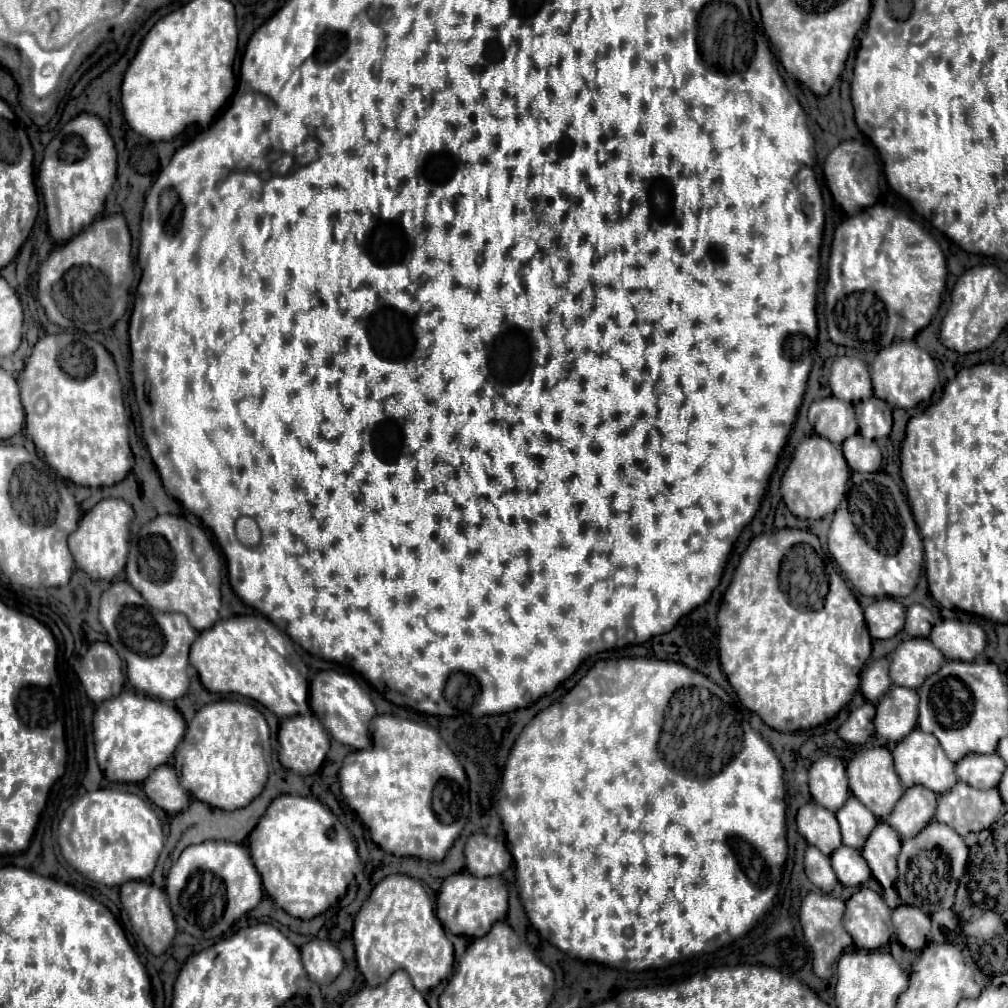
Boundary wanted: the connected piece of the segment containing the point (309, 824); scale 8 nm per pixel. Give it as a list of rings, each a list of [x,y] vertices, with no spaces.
[[[283,794],[269,804],[267,812],[249,836],[249,852],[255,862],[255,868],[261,874],[265,892],[275,900],[277,906],[281,906],[293,918],[311,920],[325,912],[329,906],[333,906],[347,892],[347,884],[353,878],[353,870],[359,864],[359,856],[353,836],[333,836],[335,820],[337,818],[333,816],[333,812],[318,799]]]

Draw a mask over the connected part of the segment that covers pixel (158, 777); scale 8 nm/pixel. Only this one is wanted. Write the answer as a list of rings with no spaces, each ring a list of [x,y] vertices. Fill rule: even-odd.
[[[159,766],[143,784],[147,798],[169,814],[177,814],[189,806],[191,796],[181,788],[179,778],[171,766]]]

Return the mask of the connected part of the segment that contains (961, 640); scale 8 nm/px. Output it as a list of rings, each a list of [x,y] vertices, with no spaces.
[[[943,620],[933,626],[931,642],[949,660],[975,660],[985,650],[985,632],[973,622]]]

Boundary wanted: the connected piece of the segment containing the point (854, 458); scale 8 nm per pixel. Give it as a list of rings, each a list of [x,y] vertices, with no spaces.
[[[855,434],[843,442],[843,454],[855,472],[877,472],[881,468],[879,446],[861,434]]]

